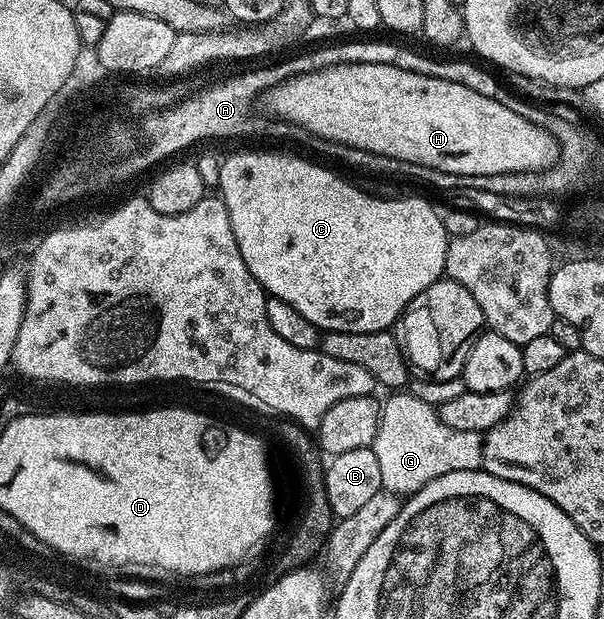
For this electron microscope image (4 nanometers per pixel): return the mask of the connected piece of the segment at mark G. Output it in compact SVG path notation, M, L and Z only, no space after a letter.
M394 390L385 401L381 401L382 413L378 419L376 438L372 445L380 466L380 478L383 489L394 493L399 498L411 496L420 490L432 478L440 478L440 474L448 474L452 470L479 470L482 468L482 438L483 433L472 430L451 430L440 422L438 409L428 402L420 402L408 390Z

